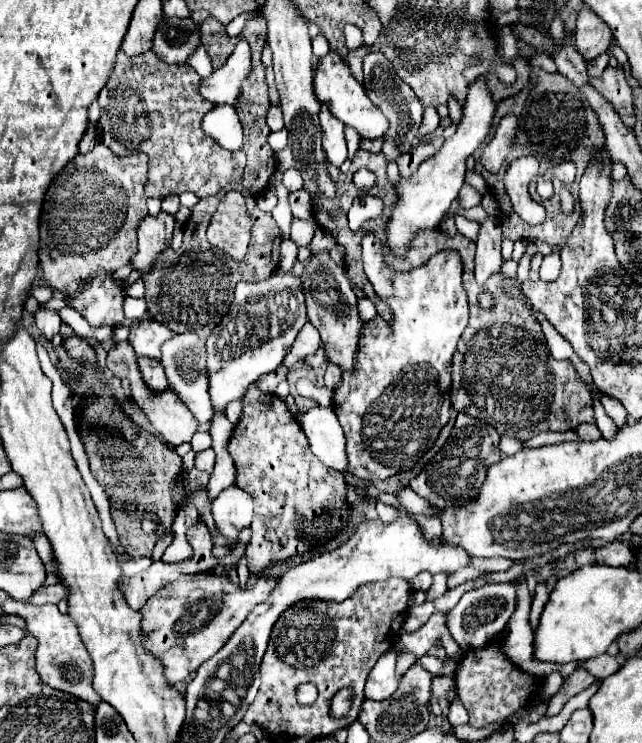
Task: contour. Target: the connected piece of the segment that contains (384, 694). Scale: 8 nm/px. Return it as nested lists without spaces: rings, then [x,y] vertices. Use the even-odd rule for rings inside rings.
[[[390,650],[378,658],[378,662],[374,664],[374,668],[370,670],[370,674],[366,678],[366,688],[364,688],[366,698],[386,700],[394,694],[394,690],[398,688],[394,664],[396,664],[396,652],[394,650]]]

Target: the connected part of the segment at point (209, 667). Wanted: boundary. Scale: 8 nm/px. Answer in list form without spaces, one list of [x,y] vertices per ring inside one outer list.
[[[396,510],[398,516],[392,522],[380,522],[380,520],[366,520],[358,526],[356,534],[342,544],[340,548],[332,550],[332,552],[324,552],[318,554],[314,558],[310,558],[308,562],[302,562],[298,566],[288,568],[278,582],[278,588],[270,594],[270,598],[262,604],[258,604],[248,618],[242,622],[242,626],[234,632],[234,636],[226,642],[226,646],[214,654],[208,662],[204,662],[198,668],[198,678],[194,678],[188,688],[186,688],[186,700],[188,700],[188,714],[186,714],[186,722],[184,726],[192,726],[192,718],[194,718],[194,710],[196,710],[196,702],[200,698],[200,694],[204,692],[208,680],[214,676],[216,666],[228,658],[232,652],[236,652],[242,642],[252,642],[254,644],[255,656],[254,666],[258,664],[258,672],[266,646],[268,646],[268,638],[270,638],[270,630],[274,626],[274,622],[280,618],[280,614],[300,602],[300,600],[308,600],[308,598],[320,598],[320,600],[328,600],[328,602],[342,602],[346,600],[358,586],[368,584],[368,582],[378,582],[378,580],[388,580],[388,578],[404,578],[404,580],[412,580],[416,574],[420,572],[430,572],[430,574],[438,574],[444,572],[448,576],[452,576],[456,570],[470,566],[472,556],[466,554],[462,548],[454,546],[454,544],[438,544],[432,546],[424,534],[420,532],[418,520],[412,514],[402,514],[400,510]]]

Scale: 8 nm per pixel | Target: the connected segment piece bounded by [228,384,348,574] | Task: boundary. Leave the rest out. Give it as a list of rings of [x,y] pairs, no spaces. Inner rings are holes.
[[[252,384],[242,398],[242,418],[232,432],[228,442],[228,452],[236,464],[236,486],[246,490],[254,498],[254,520],[252,520],[252,538],[246,548],[248,568],[250,572],[260,572],[268,568],[272,562],[286,560],[294,554],[302,554],[306,550],[316,548],[318,544],[328,542],[326,538],[336,538],[340,530],[344,530],[344,522],[348,518],[348,502],[346,502],[346,480],[342,472],[324,466],[310,450],[308,440],[288,412],[286,404],[274,394],[264,394]]]

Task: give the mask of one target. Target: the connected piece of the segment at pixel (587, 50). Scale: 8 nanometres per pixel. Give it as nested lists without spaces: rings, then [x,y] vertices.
[[[584,6],[576,22],[576,50],[584,56],[584,60],[592,60],[608,52],[612,42],[614,36],[610,28],[606,28],[606,24],[602,24],[602,20]]]

